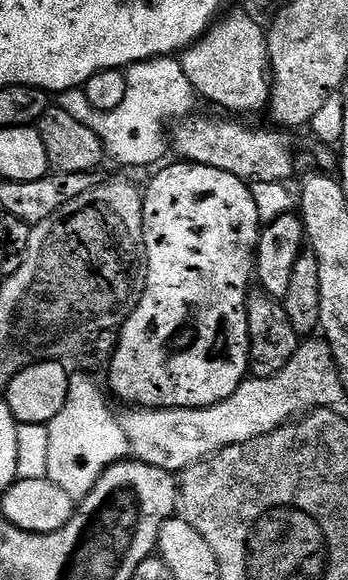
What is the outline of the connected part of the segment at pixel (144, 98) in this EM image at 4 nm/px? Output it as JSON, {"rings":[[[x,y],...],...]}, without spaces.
{"rings":[[[160,56],[150,58],[147,62],[137,62],[125,70],[127,76],[127,87],[125,88],[125,100],[121,100],[121,104],[117,108],[113,108],[113,112],[105,112],[102,114],[99,110],[89,104],[89,100],[85,96],[82,88],[74,90],[65,90],[58,95],[57,105],[63,110],[71,110],[77,116],[77,120],[81,120],[81,124],[85,124],[89,128],[93,128],[93,132],[97,132],[97,136],[103,145],[103,153],[108,159],[111,158],[115,162],[120,162],[123,166],[151,166],[164,161],[163,153],[169,150],[168,143],[165,141],[165,130],[163,134],[163,122],[170,123],[172,120],[182,120],[192,113],[191,110],[197,103],[197,95],[193,84],[189,84],[189,80],[185,80],[185,72],[181,68],[179,58],[175,56]]]}

